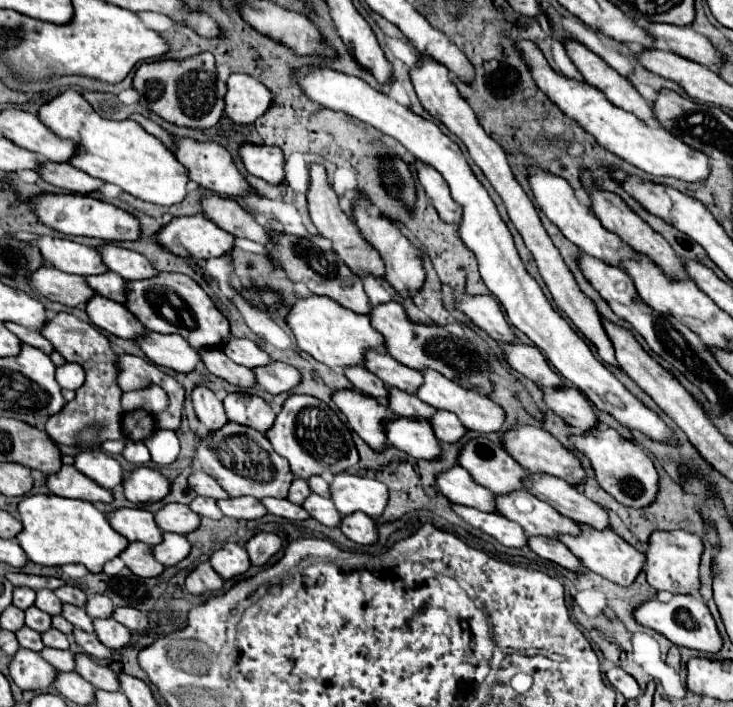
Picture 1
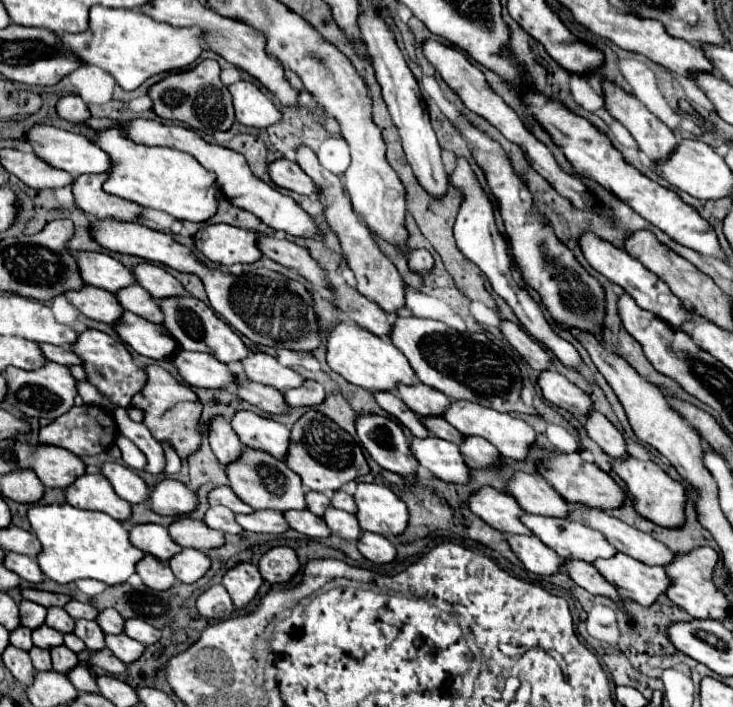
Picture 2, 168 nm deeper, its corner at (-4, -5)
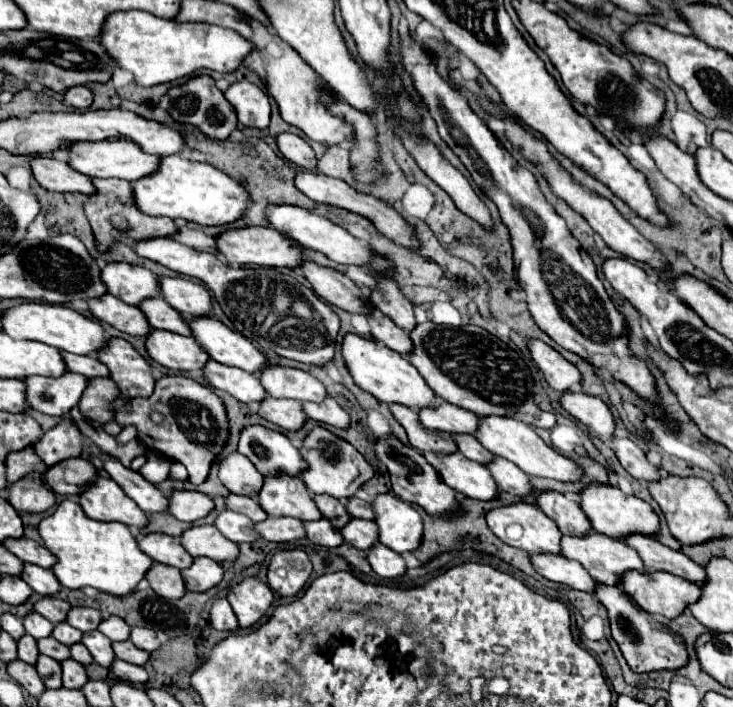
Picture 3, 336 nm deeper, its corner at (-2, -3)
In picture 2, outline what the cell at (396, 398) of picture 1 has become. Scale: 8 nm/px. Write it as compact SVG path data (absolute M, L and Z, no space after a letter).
M423 418L423 424L437 438L453 442L457 446L459 446L459 442L463 442L463 436L459 434L459 430L455 430L445 418Z

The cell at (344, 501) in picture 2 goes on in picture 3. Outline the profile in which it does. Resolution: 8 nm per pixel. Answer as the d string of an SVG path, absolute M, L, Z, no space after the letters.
M357 496L349 498L347 504L345 504L347 512L355 518L367 518L367 520L373 520L373 508L369 508L369 504L365 500L359 500Z

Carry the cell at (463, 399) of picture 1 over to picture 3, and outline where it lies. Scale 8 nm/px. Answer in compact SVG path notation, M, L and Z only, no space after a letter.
M479 416L479 424L473 430L473 436L493 454L503 456L507 460L511 460L513 464L517 464L525 474L531 476L545 476L545 478L555 478L561 482L575 482L581 478L581 468L565 458L563 454L559 454L557 450L549 448L537 434L535 430L515 418L509 416Z

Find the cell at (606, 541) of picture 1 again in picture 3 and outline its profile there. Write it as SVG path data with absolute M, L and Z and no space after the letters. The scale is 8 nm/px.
M627 570L621 576L621 586L645 612L665 618L679 616L685 604L691 604L701 594L697 584L669 572Z

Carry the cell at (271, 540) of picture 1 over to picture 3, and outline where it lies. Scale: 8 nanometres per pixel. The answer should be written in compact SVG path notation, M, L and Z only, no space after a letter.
M279 550L273 554L267 568L269 586L281 596L295 596L305 586L311 568L313 566L303 550Z

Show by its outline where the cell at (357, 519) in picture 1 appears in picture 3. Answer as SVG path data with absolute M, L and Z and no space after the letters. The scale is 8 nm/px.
M375 544L367 550L367 560L381 578L397 578L405 572L403 556L381 544Z

